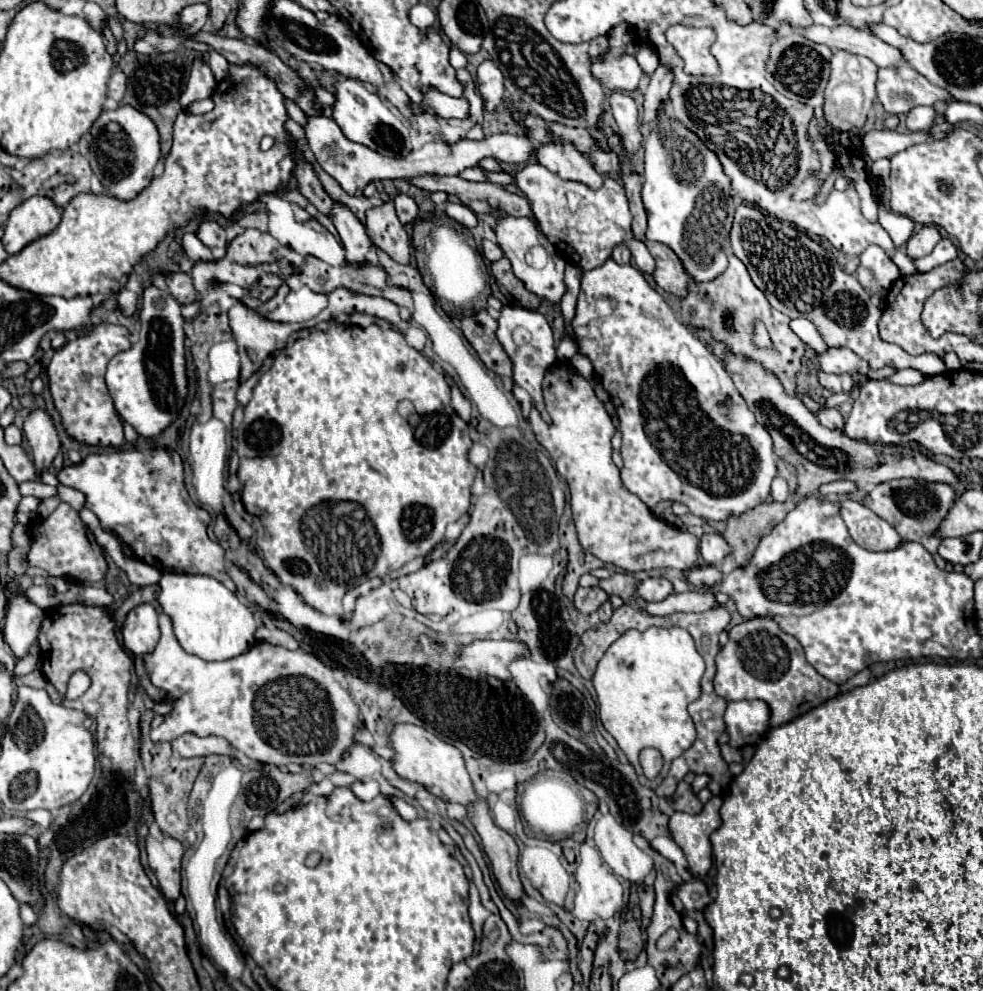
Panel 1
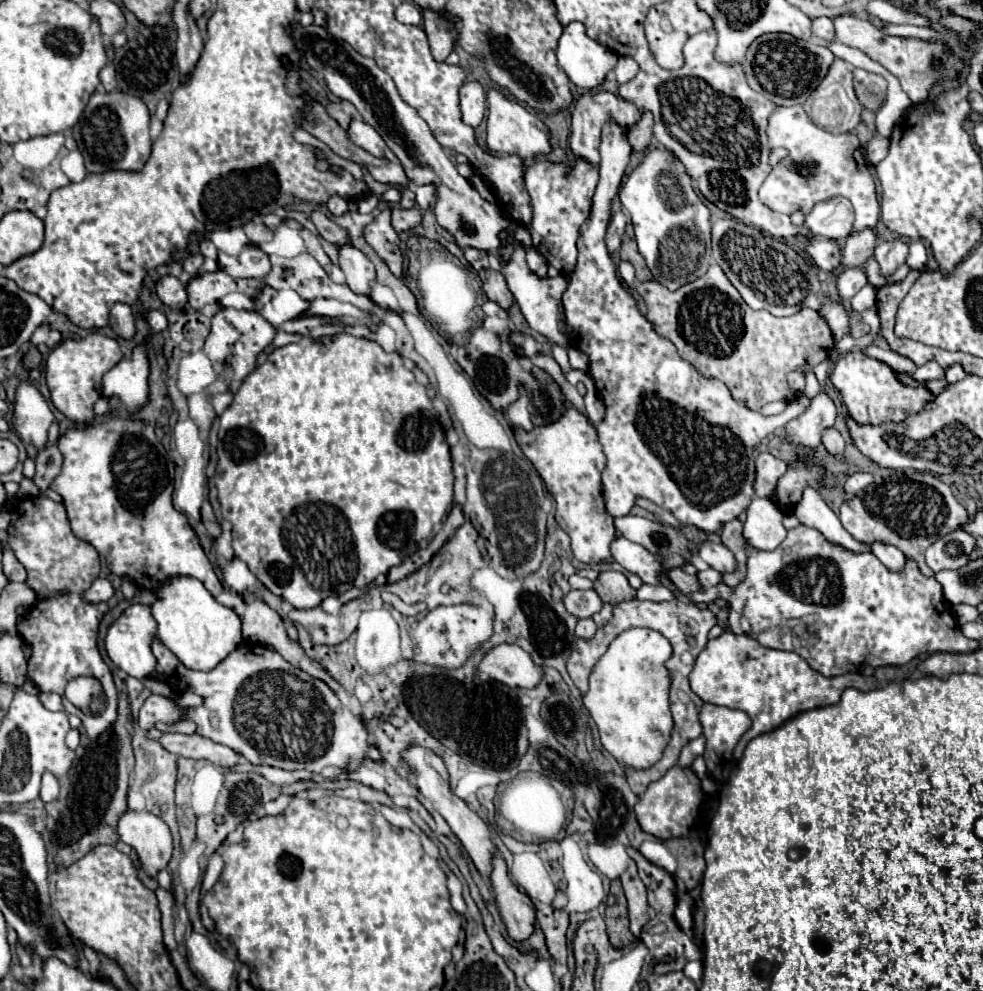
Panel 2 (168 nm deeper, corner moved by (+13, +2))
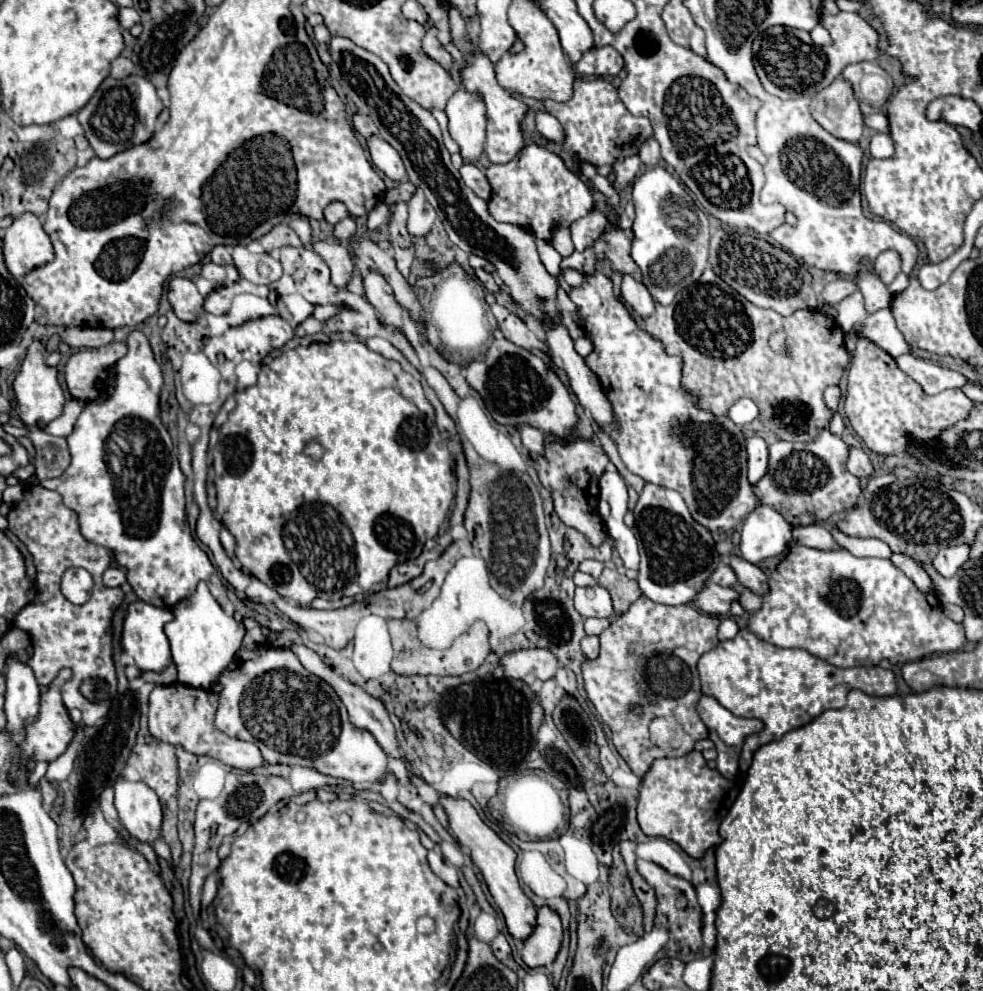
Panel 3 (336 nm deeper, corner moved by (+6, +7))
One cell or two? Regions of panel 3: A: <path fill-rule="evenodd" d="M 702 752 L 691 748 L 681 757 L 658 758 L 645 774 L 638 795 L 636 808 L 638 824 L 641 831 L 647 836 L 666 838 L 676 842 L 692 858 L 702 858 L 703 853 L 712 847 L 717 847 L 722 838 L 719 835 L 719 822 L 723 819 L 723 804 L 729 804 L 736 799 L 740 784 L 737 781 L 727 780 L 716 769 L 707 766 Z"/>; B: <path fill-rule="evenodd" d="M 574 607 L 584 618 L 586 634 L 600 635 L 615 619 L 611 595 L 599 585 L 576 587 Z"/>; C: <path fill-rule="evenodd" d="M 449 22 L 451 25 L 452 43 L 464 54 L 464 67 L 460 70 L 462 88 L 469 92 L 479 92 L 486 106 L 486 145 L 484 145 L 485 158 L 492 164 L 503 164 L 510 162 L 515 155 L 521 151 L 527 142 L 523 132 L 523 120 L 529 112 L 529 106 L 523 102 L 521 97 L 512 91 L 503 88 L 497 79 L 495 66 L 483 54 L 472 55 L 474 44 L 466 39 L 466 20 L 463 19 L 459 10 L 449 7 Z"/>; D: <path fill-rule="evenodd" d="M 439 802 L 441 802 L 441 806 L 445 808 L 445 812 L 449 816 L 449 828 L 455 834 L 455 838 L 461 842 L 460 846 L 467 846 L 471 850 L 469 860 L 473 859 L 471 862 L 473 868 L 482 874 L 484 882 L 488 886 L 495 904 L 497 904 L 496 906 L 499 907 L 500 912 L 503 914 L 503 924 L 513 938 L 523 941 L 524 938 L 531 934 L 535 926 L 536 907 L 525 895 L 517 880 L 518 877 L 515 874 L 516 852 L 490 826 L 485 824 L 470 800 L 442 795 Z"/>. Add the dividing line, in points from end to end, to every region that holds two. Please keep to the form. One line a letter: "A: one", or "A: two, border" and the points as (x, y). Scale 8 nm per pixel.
A: one
B: two, border (614, 616), (591, 616), (584, 619)
C: one
D: one

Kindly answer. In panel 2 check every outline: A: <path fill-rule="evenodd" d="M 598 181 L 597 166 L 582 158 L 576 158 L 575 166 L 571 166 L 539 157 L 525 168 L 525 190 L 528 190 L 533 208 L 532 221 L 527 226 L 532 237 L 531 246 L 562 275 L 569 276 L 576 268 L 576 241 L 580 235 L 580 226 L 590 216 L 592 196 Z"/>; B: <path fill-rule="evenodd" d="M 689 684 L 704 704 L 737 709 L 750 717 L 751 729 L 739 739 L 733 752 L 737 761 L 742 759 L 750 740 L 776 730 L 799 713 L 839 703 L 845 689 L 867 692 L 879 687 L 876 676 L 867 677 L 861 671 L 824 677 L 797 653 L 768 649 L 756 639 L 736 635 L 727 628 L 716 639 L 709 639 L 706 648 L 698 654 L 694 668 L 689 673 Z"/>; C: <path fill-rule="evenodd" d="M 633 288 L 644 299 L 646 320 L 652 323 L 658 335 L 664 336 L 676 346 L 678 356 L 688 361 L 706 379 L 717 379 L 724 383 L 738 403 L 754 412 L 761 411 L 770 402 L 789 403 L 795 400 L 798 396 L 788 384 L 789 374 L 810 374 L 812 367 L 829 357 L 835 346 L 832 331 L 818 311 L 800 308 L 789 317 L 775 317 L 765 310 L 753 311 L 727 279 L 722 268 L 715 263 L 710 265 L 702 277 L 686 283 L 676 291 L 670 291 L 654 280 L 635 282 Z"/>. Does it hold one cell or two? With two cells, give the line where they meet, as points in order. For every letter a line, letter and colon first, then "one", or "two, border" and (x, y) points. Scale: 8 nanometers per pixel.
A: one
B: one
C: one

